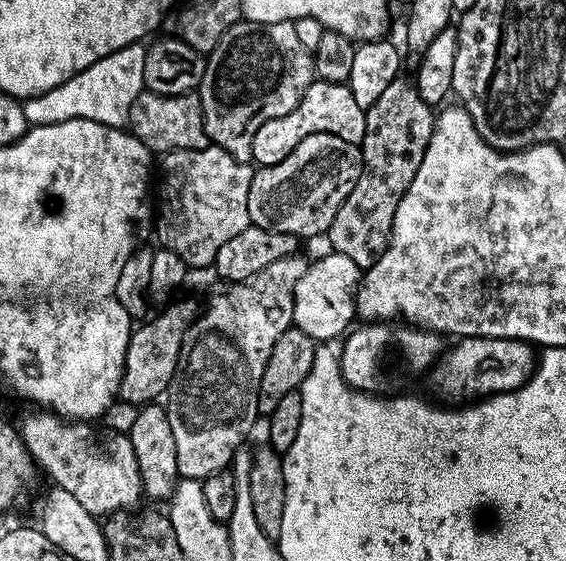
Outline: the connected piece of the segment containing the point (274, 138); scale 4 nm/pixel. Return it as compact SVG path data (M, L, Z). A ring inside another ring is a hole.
M316 79L308 87L308 91L304 91L300 103L296 103L296 107L288 111L288 115L280 115L280 119L268 119L268 123L263 123L256 130L256 136L252 139L250 161L258 167L280 163L280 159L288 159L288 155L292 155L292 151L296 151L296 147L300 147L300 143L308 139L308 135L317 133L336 135L344 139L344 143L361 146L365 130L366 110L360 107L360 103L356 103L349 84Z

